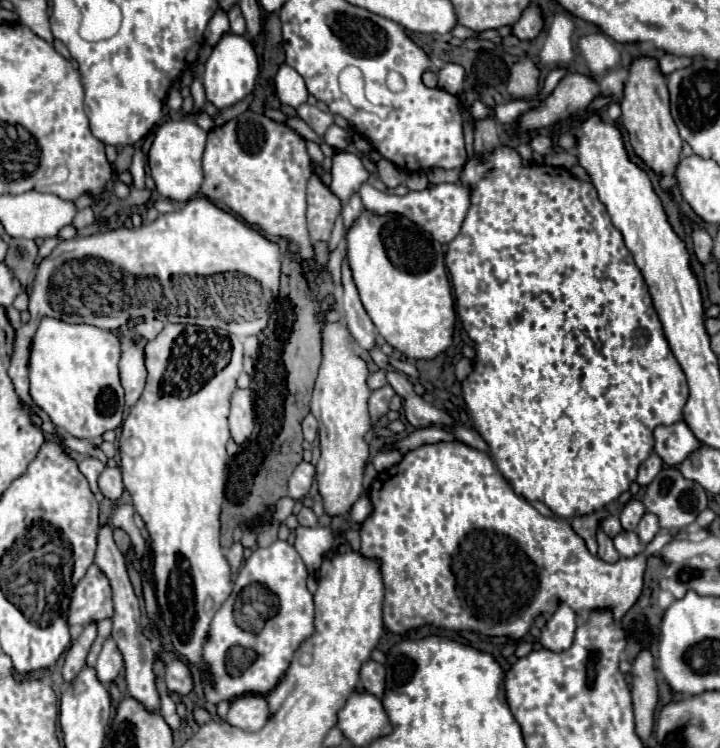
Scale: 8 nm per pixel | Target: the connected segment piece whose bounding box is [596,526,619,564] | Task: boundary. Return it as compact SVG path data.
M601 526L597 530L596 539L599 542L599 558L609 562L609 564L615 564L619 560L619 554L617 554L617 550L613 546L613 540L609 536L605 536Z

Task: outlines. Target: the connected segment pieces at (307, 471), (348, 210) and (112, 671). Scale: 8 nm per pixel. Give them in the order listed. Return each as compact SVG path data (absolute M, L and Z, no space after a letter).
M301 462L301 464L295 468L293 476L289 478L289 486L287 486L289 498L293 498L293 500L305 498L305 496L309 494L313 476L315 476L315 468L313 468L311 464L307 464L307 462Z
M355 192L349 202L343 206L343 220L345 220L345 226L351 226L353 220L361 214L363 210L363 202L361 202L361 196Z
M109 636L109 638L105 638L99 658L97 658L97 666L95 666L97 676L103 684L109 684L115 680L115 676L119 674L121 668L123 668L123 656L121 656L115 640Z

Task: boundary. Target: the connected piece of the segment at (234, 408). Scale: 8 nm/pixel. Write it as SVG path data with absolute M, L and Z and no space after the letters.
M237 388L231 394L229 428L237 444L243 444L253 432L253 392L249 388Z

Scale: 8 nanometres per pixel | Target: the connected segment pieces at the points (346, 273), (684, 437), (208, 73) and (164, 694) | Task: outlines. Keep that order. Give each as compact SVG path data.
M343 262L343 296L341 296L341 300L343 300L341 308L343 308L345 318L347 318L347 328L351 330L357 344L371 352L373 348L377 348L375 326L373 326L371 318L367 316L361 300L359 300L357 288L351 280L351 270L345 262Z
M683 420L677 424L671 424L671 426L657 426L653 436L655 436L653 452L667 466L681 464L685 460L685 456L689 456L689 452L693 452L701 446Z
M231 32L225 34L219 44L213 48L207 64L205 64L205 74L203 74L203 86L207 100L215 108L231 108L249 94L253 94L255 80L259 74L259 64L253 46L245 36L233 36Z
M156 678L156 686L160 697L161 715L172 730L176 730L180 726L180 717L176 713L176 704L173 702L163 679Z

